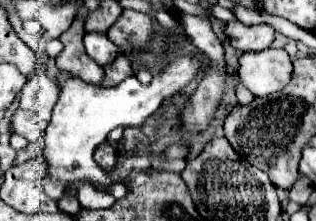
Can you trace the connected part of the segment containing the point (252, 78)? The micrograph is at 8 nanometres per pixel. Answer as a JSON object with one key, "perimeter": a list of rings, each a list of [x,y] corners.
{"perimeter":[[[286,50],[244,52],[238,60],[238,76],[254,96],[276,94],[290,82],[292,60]]]}

